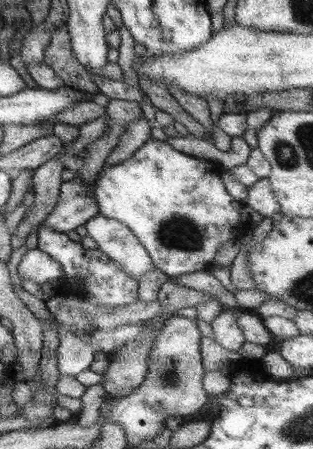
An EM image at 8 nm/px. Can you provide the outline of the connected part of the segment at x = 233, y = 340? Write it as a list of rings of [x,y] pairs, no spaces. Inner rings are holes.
[[[225,308],[214,320],[211,327],[214,331],[214,340],[229,351],[238,351],[244,342],[243,332],[238,325],[238,314],[248,311],[242,308]]]

